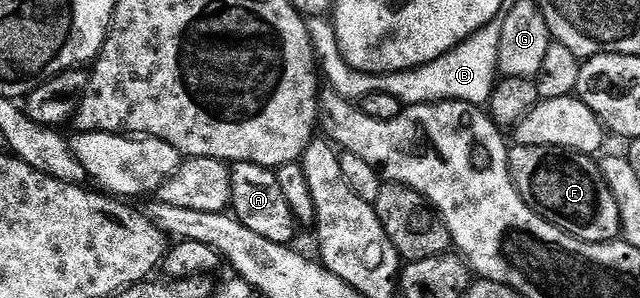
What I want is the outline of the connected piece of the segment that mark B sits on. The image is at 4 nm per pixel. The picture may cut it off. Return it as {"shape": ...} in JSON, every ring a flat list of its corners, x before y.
{"shape":[[312,16,307,23,312,46,316,50,318,70,327,89,338,92,338,96,348,102,360,104,366,96,386,92,386,96,394,96,405,107,431,102,469,102,471,106,484,108,489,105,498,83,499,41,503,26,500,20,486,24,450,52,398,74,367,74,356,70,342,56,336,39,336,27,327,17]]}

